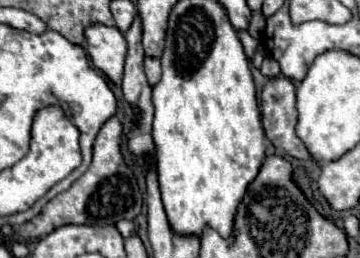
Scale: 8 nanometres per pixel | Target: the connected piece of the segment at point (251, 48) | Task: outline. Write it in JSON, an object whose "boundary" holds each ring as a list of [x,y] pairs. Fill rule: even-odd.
{"boundary":[[[241,31],[241,33],[237,33],[239,35],[239,39],[241,39],[241,43],[243,43],[243,49],[245,49],[245,55],[251,59],[255,53],[257,53],[257,49],[259,49],[259,41],[257,39],[253,39],[247,31]]]}

